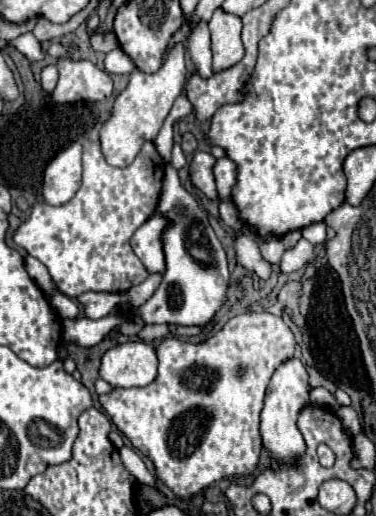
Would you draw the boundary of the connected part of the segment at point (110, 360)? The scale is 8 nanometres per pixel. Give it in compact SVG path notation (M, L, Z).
M134 341L104 353L100 377L112 387L146 387L158 375L156 349L150 343Z

